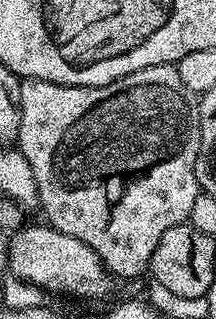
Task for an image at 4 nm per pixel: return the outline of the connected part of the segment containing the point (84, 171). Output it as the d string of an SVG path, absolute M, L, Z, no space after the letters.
M174 65L144 67L107 85L22 81L16 149L32 167L38 205L46 216L43 218L56 231L92 247L115 278L145 274L164 231L189 218L200 192L196 179L196 155L200 151L198 102L195 93L184 87Z

